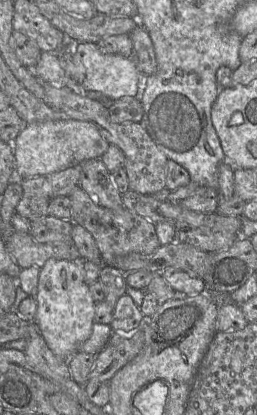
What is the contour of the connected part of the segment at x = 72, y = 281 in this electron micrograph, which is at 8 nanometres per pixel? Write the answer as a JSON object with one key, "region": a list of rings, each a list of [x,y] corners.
{"region":[[[50,258],[40,268],[37,313],[35,322],[50,350],[61,359],[68,361],[92,333],[95,305],[89,285],[85,283],[85,260],[62,260]]]}

